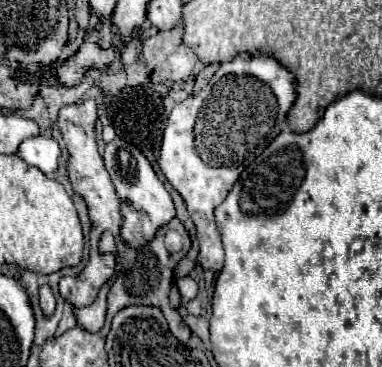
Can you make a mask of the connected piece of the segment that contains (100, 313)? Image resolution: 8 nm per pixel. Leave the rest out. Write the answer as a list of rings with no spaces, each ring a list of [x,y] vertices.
[[[111,277],[106,286],[102,286],[102,290],[98,292],[98,298],[94,300],[92,306],[88,308],[74,308],[74,314],[76,314],[76,320],[88,330],[88,332],[98,332],[102,326],[104,326],[104,318],[106,318],[106,294],[114,281],[114,277]]]

